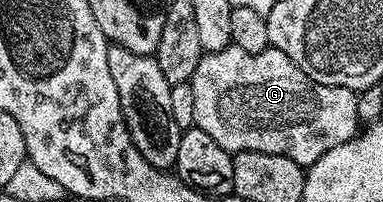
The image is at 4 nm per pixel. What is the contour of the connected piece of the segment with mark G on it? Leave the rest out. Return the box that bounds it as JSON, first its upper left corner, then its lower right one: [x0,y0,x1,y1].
[190,45,362,169]

